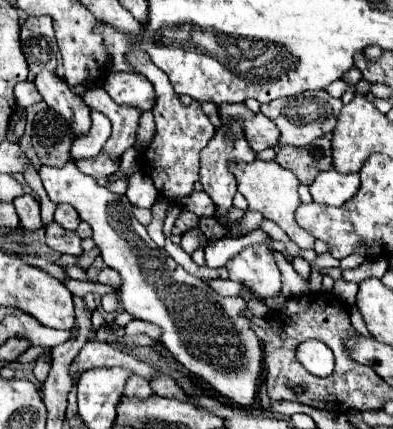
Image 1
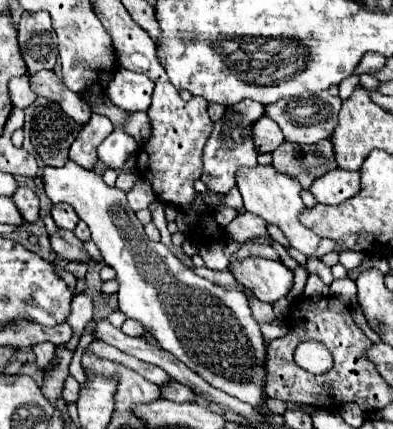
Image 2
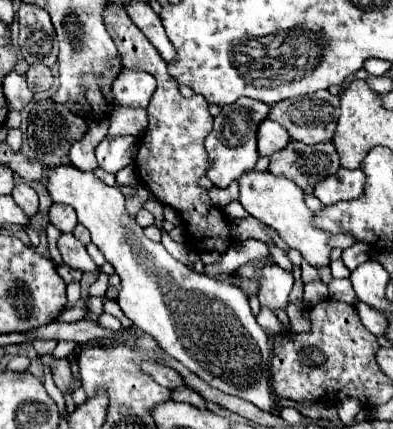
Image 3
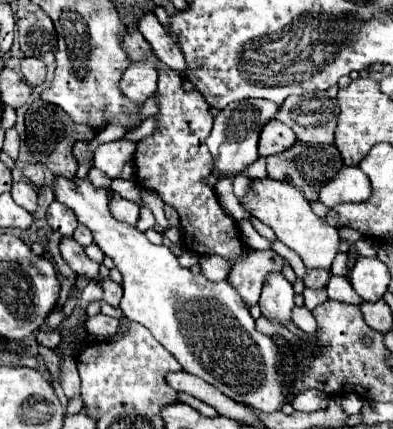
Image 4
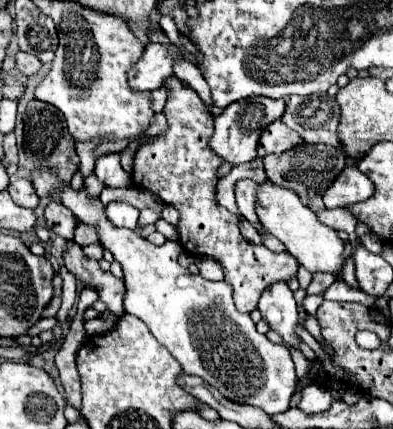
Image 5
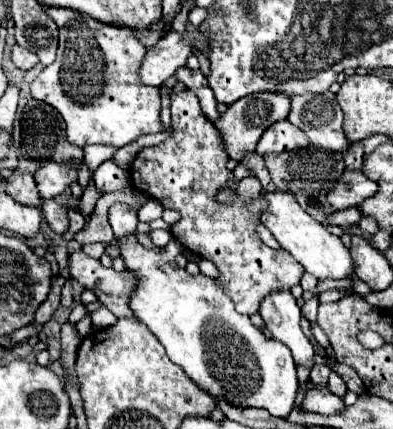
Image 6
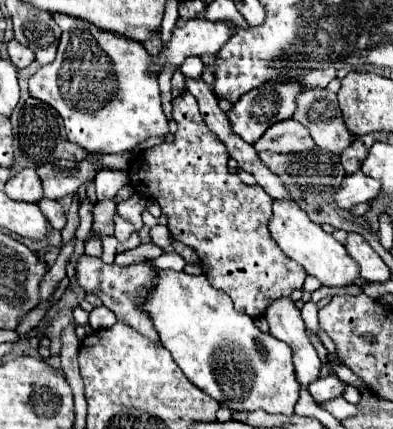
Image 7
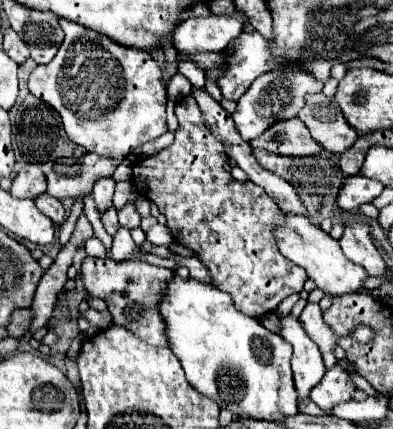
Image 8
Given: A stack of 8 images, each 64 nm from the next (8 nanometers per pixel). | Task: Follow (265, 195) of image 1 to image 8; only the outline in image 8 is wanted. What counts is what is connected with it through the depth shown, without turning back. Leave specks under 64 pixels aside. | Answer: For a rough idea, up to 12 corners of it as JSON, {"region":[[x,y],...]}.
{"region":[[302,216],[274,234],[324,294],[354,294],[368,272]]}

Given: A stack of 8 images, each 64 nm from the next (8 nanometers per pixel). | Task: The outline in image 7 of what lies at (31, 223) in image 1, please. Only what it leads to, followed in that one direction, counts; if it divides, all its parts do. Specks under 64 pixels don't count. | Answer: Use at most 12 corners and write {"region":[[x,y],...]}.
{"region":[[36,168],[20,170],[6,182],[12,200],[38,202],[42,184]]}

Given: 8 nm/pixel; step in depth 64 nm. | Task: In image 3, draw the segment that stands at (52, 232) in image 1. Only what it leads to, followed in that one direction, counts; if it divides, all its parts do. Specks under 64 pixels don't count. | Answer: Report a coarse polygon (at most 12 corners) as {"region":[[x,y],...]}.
{"region":[[62,234],[58,250],[70,268],[96,272],[74,234]]}

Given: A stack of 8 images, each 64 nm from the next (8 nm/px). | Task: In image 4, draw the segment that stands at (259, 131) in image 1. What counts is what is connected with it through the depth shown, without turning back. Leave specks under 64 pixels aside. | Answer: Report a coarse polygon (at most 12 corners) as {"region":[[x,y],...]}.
{"region":[[278,120],[260,132],[258,152],[270,156],[292,148],[296,134]]}

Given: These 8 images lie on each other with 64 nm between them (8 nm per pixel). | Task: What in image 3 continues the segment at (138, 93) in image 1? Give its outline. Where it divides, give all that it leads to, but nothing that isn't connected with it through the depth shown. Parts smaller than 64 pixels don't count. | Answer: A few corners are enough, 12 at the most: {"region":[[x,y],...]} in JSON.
{"region":[[124,68],[112,84],[116,104],[146,108],[154,76]]}

